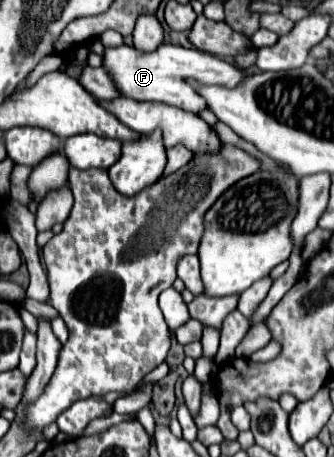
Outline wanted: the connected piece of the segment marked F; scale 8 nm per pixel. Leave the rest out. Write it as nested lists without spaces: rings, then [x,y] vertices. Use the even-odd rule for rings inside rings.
[[[126,43],[118,47],[106,47],[102,57],[102,67],[106,67],[108,75],[112,75],[114,85],[122,91],[124,97],[132,97],[136,101],[162,101],[166,105],[174,105],[190,113],[198,113],[200,109],[206,107],[206,103],[186,83],[188,77],[194,77],[200,83],[218,83],[226,87],[236,87],[244,79],[244,73],[236,69],[236,65],[222,61],[216,55],[196,49],[186,49],[172,43],[162,43],[156,51],[150,53],[138,51],[134,45]]]

